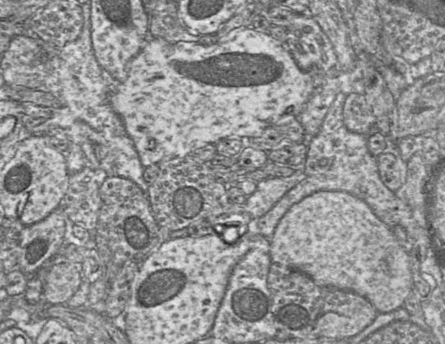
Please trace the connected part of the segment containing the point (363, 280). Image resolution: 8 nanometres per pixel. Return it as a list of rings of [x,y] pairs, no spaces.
[[[318,191],[294,204],[279,221],[272,237],[270,238],[270,257],[272,262],[300,271],[309,276],[318,285],[333,287],[343,291],[352,291],[365,297],[372,303],[378,313],[389,313],[403,307],[413,287],[409,254],[396,239],[392,228],[382,222],[366,202],[343,191]]]

